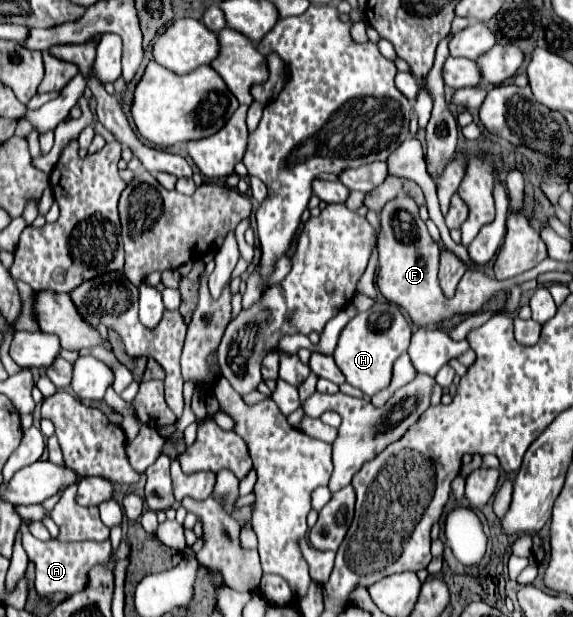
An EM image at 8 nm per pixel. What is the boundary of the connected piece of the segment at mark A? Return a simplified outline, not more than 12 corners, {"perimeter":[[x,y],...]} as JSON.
{"perimeter":[[22,523],[41,596],[73,596],[109,564],[111,542],[41,541]]}

